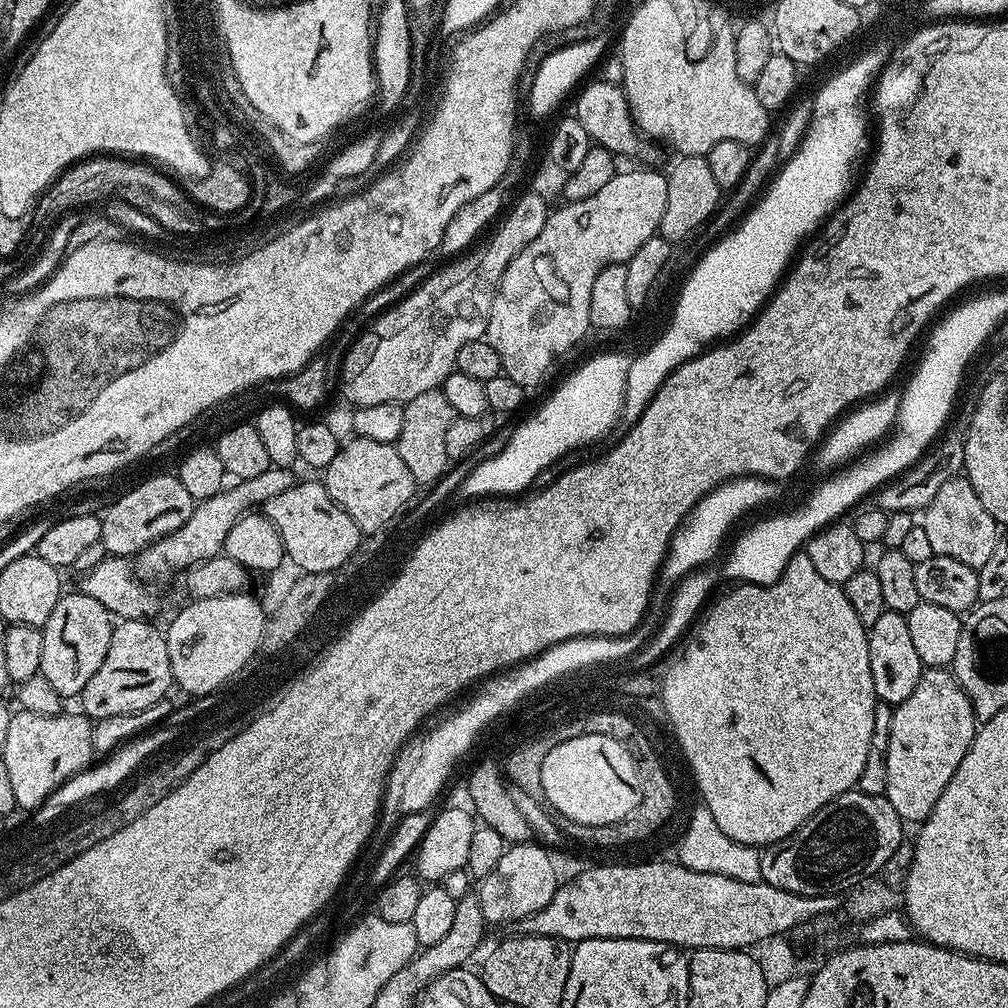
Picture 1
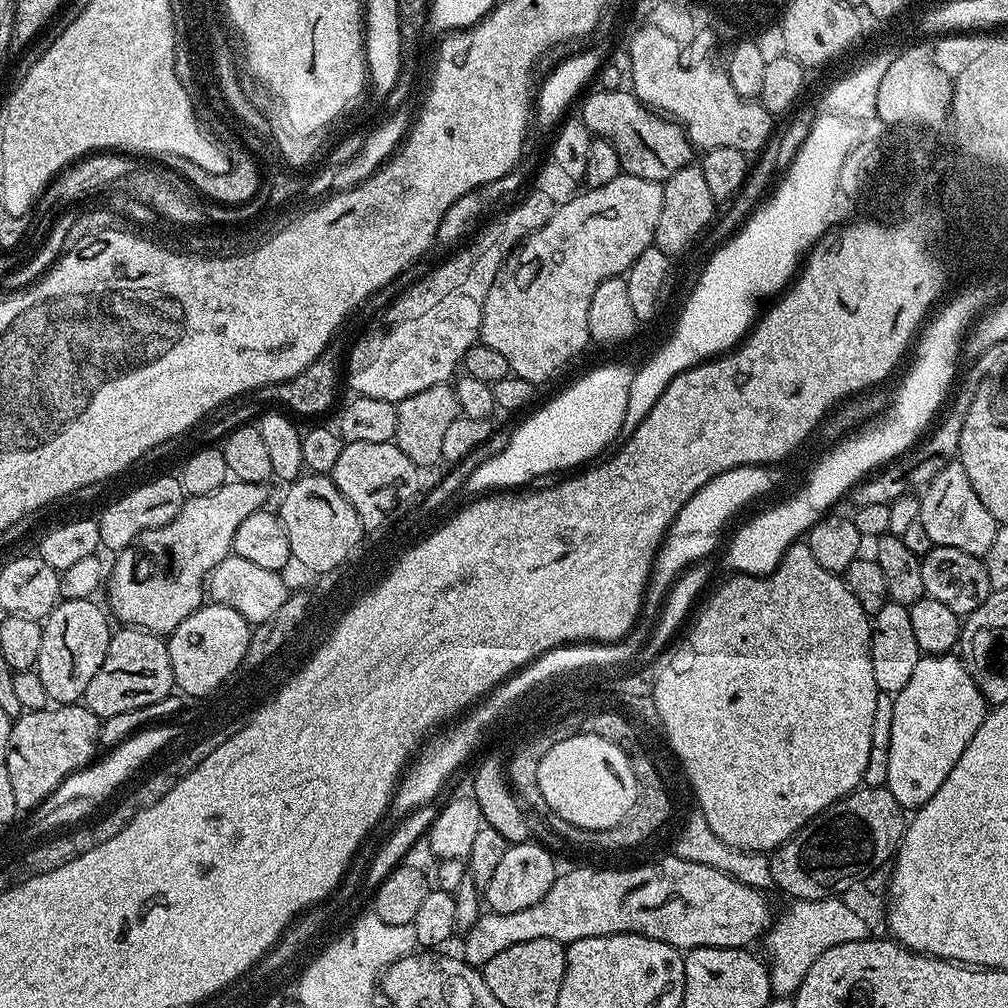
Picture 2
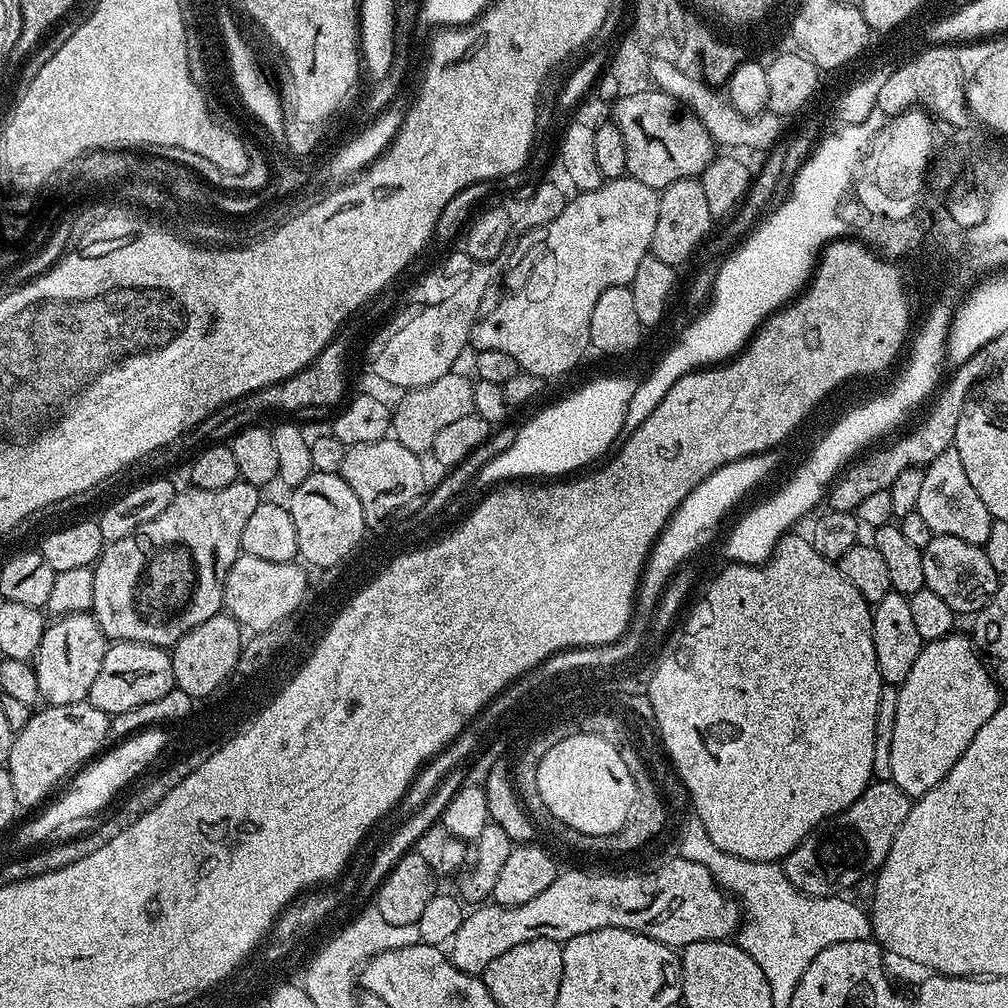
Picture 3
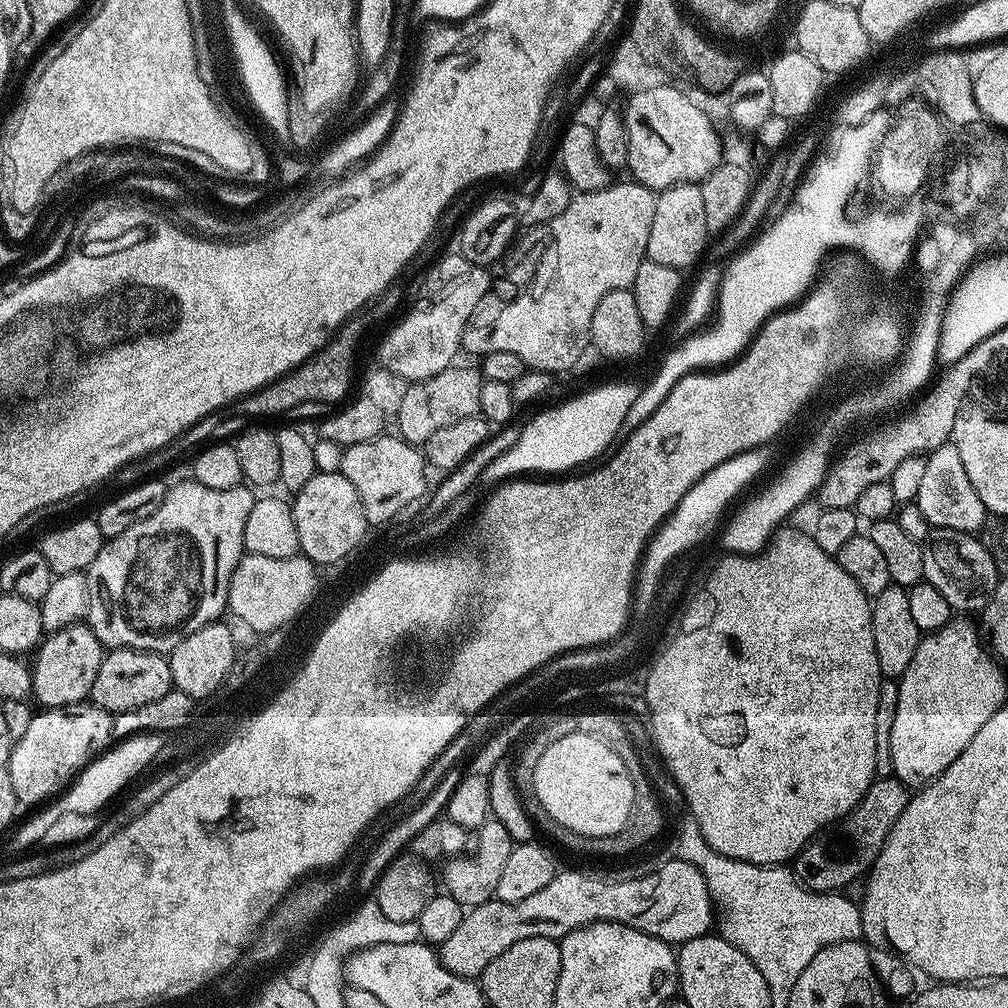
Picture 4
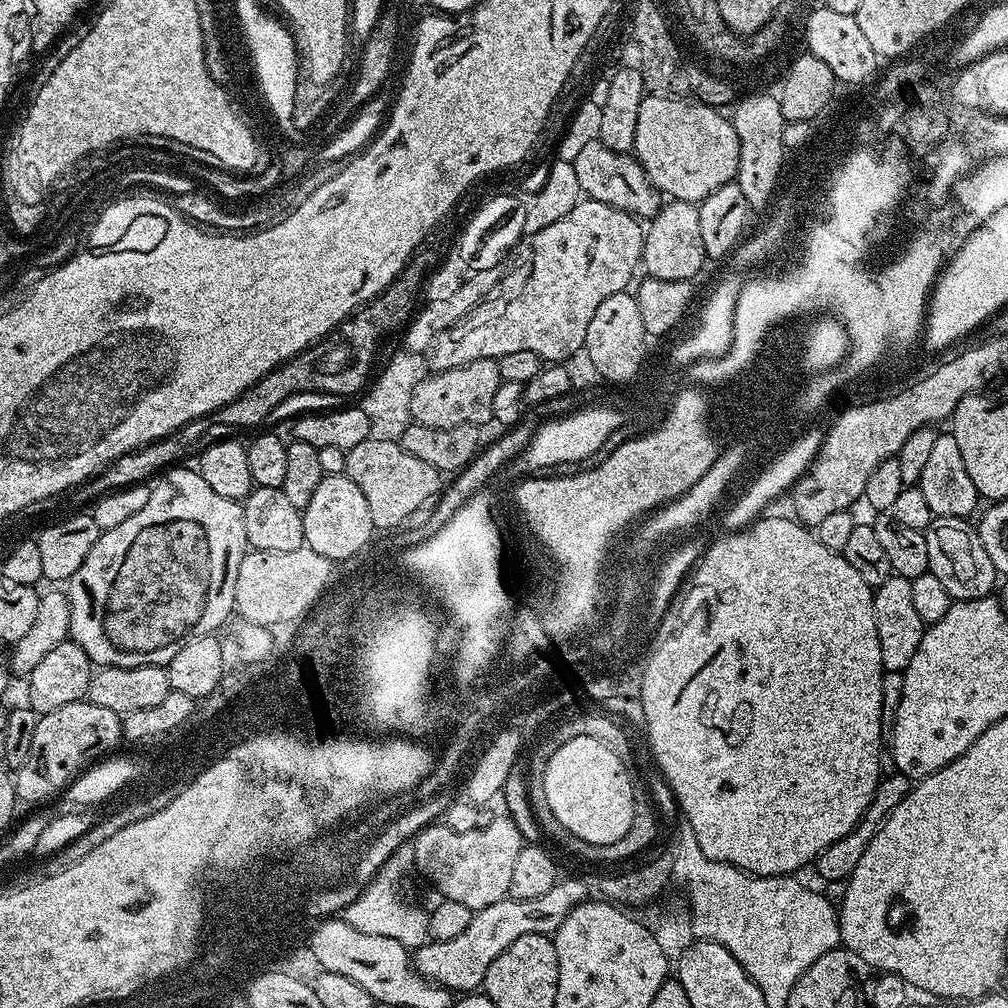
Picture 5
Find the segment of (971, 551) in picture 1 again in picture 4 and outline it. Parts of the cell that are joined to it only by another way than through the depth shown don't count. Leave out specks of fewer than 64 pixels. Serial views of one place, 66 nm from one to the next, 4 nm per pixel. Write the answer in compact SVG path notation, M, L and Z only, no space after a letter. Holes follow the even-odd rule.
M951 442L927 453L926 474L922 477L922 486L918 486L914 502L922 510L922 514L926 514L933 529L950 528L976 534L980 532L978 530L984 524L984 516L986 517L982 498L978 498L978 490L974 490L974 485L966 474L966 466L962 466L962 458Z

